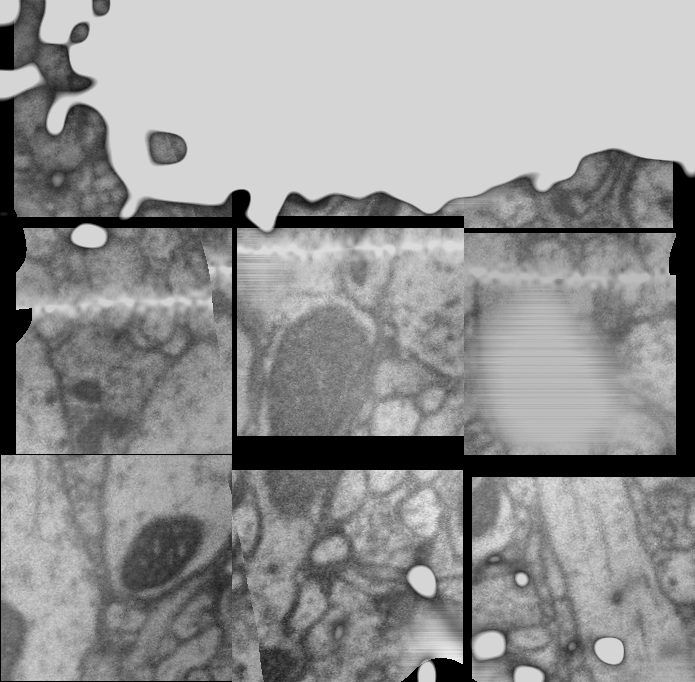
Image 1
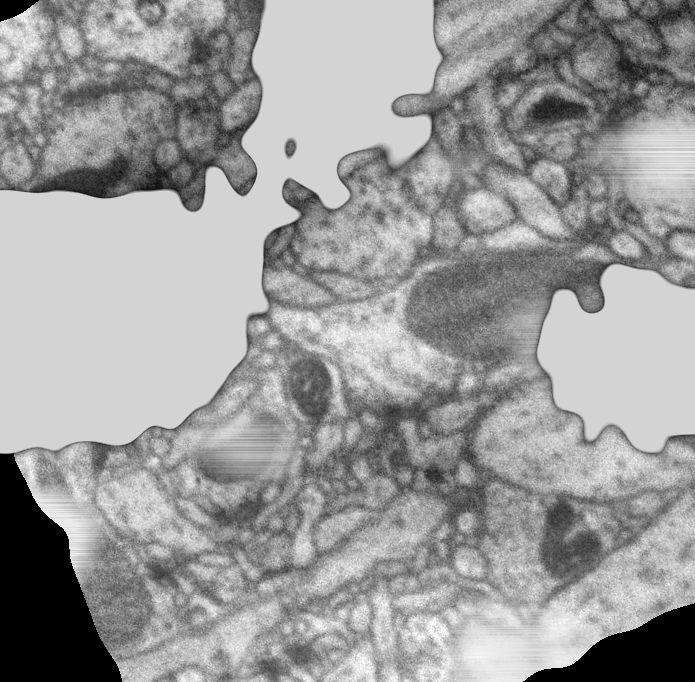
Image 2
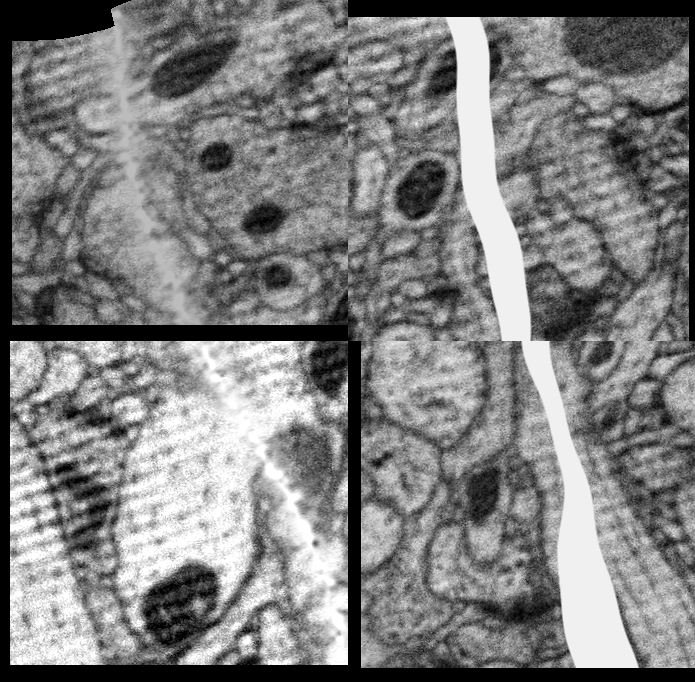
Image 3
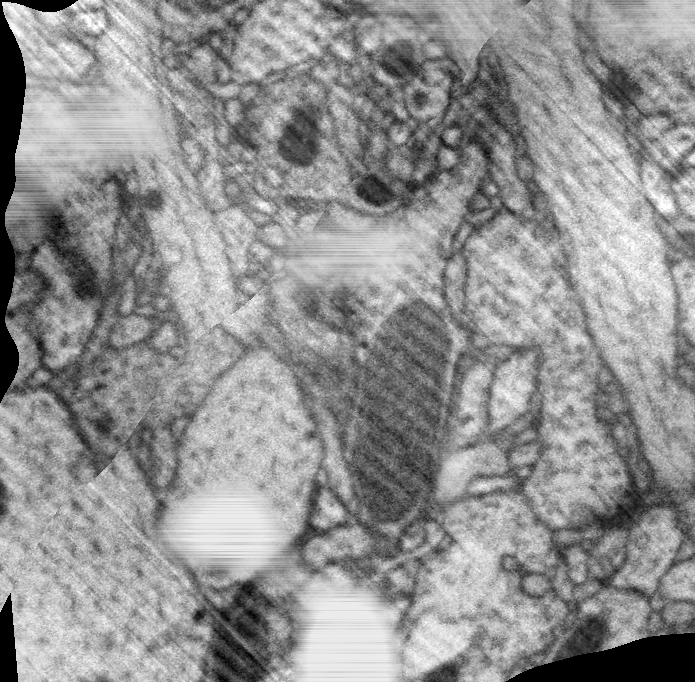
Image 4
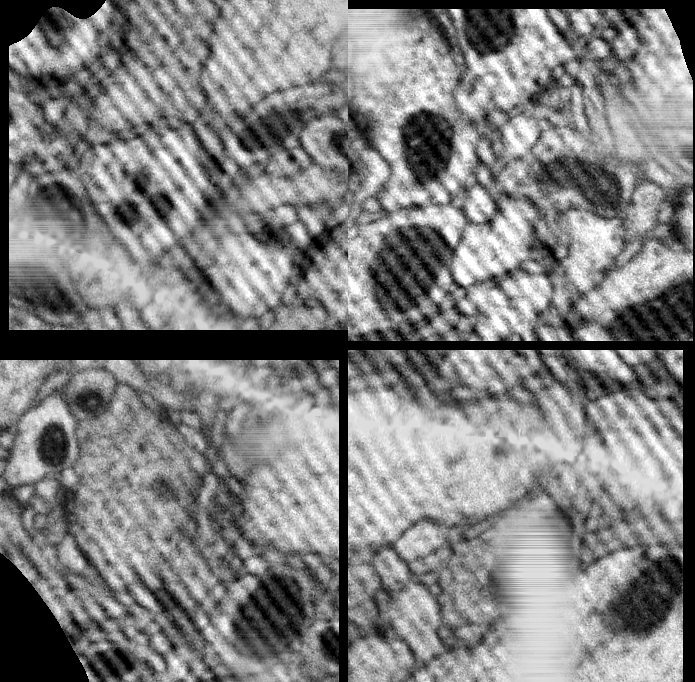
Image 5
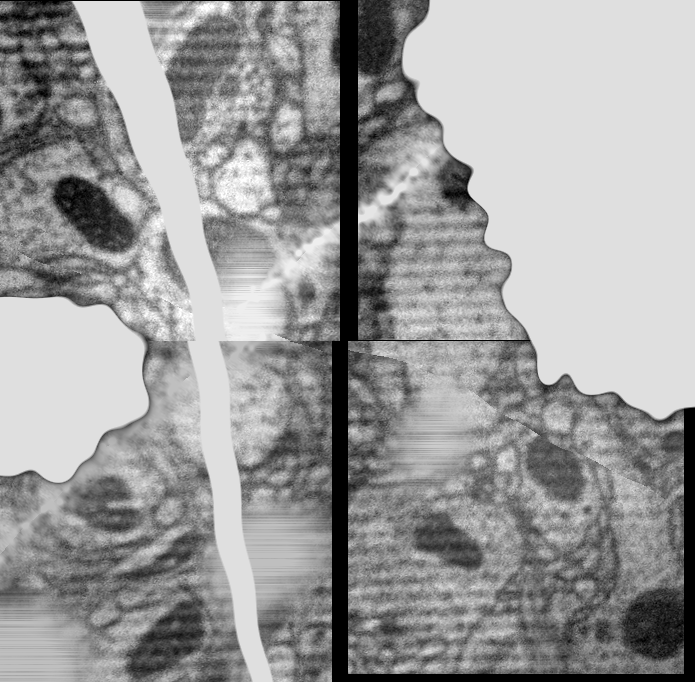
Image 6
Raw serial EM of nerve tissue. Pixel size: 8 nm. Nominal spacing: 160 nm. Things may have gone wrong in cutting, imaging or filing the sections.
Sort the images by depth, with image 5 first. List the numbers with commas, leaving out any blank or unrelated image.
5, 6, 3, 1, 2, 4

